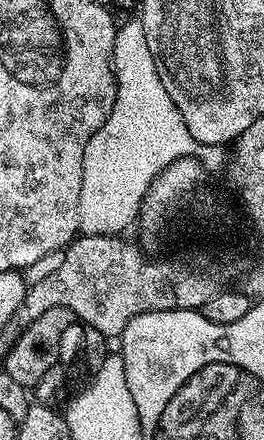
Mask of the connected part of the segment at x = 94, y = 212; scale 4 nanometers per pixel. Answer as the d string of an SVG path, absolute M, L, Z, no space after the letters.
M132 16L129 22L120 22L116 35L114 36L114 52L112 53L112 70L116 73L116 99L114 100L114 108L110 112L110 116L106 120L106 124L102 124L102 128L98 128L98 132L94 132L94 136L90 140L90 144L86 144L86 152L84 153L84 171L82 172L82 196L80 197L80 230L84 234L111 234L113 236L123 235L124 229L131 222L135 223L140 217L140 205L144 202L145 196L148 194L148 187L160 173L167 168L174 160L179 158L193 157L197 160L205 160L204 158L212 158L218 154L217 147L204 146L198 140L194 140L190 136L190 128L186 128L186 124L181 120L178 108L174 104L174 100L170 100L170 92L166 92L166 88L162 88L162 80L158 76L158 68L154 68L154 56L150 56L150 47L146 44L146 32L142 32L142 24L139 17Z

